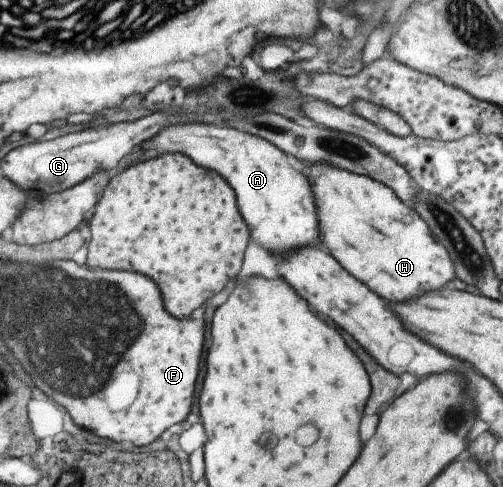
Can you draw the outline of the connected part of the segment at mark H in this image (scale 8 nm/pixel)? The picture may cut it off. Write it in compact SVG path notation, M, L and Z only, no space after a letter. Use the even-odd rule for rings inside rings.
M328 161L306 163L303 170L308 184L312 186L312 196L316 198L316 224L320 224L320 242L350 276L356 276L356 280L368 284L368 288L372 288L372 292L376 292L380 298L388 302L402 302L426 290L450 286L450 282L456 280L455 267L446 249L434 238L414 208L402 202L388 187L370 177L336 168Z

